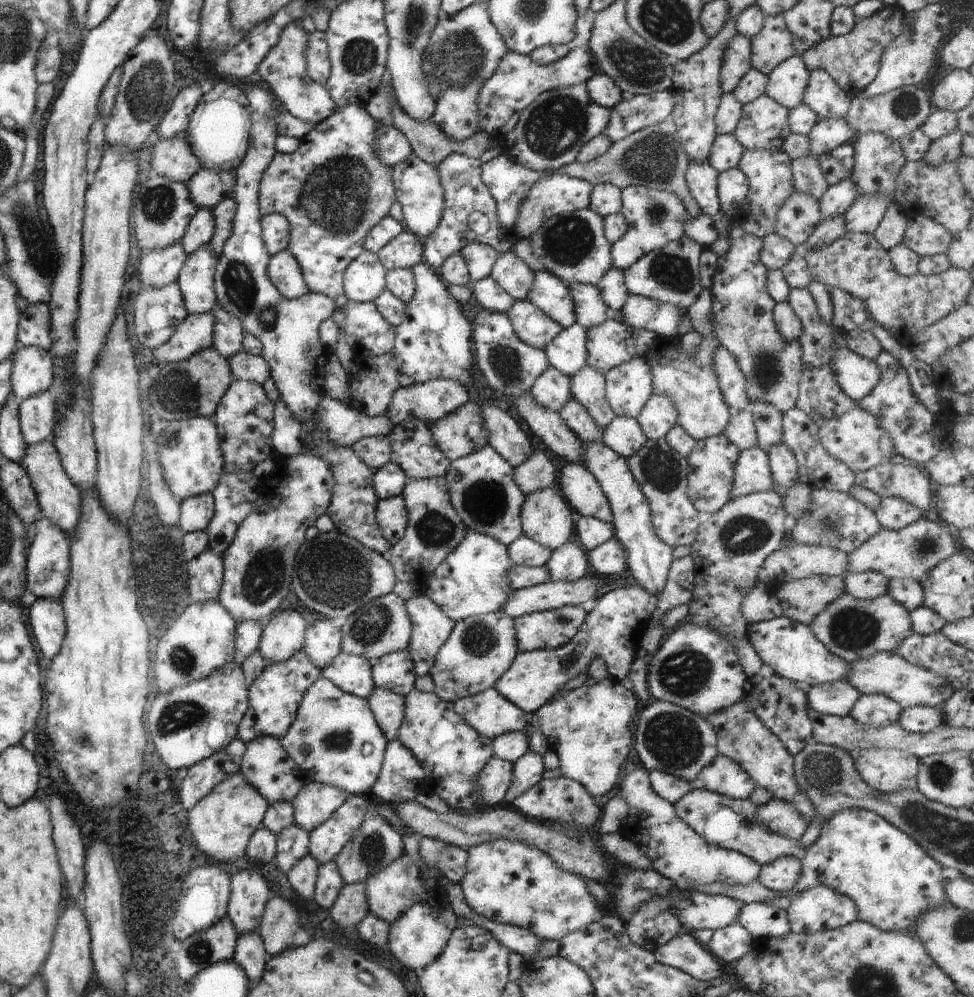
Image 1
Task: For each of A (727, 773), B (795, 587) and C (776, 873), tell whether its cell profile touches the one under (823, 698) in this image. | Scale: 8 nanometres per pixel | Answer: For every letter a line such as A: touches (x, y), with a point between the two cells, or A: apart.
A: apart
B: apart
C: apart

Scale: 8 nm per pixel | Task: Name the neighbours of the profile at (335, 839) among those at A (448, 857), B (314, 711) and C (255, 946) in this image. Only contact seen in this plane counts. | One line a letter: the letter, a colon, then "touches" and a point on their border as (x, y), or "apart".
A: apart
B: touches (358, 794)
C: apart

